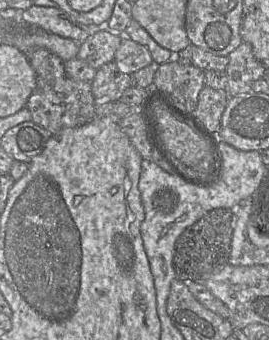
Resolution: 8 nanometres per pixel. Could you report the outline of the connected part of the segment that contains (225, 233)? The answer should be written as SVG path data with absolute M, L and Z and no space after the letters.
M215 208L208 211L177 238L173 255L176 279L182 282L200 283L203 275L228 263L233 234L233 213L229 208Z

